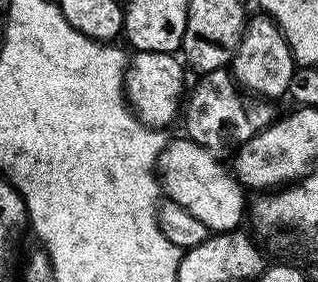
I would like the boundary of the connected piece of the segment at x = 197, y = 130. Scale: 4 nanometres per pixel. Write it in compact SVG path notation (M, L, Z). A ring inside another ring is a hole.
M228 68L216 69L210 73L202 73L196 78L197 86L192 89L187 97L187 104L183 109L185 125L189 128L188 140L198 141L206 147L213 147L217 141L217 129L225 129L229 137L234 137L238 143L246 143L252 140L255 134L253 127L253 113L257 117L265 117L269 113L268 104L255 104L252 96L246 95L233 79L233 74ZM189 101L189 106L188 105Z

